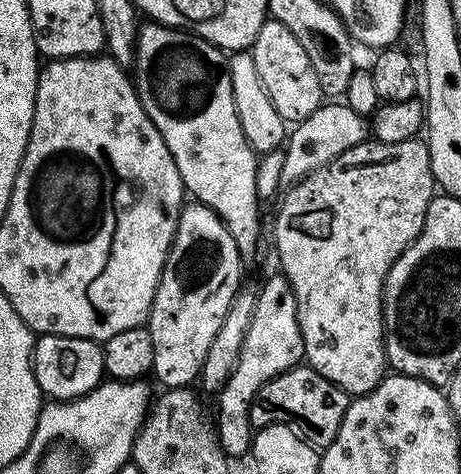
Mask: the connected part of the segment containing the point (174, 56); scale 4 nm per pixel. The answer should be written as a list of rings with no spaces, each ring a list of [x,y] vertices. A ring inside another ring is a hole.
[[[145,22],[137,29],[137,53],[131,79],[147,118],[155,122],[155,130],[163,134],[163,142],[167,142],[175,166],[179,166],[179,178],[186,193],[196,203],[215,210],[227,230],[231,230],[242,257],[255,255],[257,243],[261,240],[261,204],[255,186],[259,156],[247,138],[243,138],[243,126],[239,126],[239,114],[235,114],[235,94],[231,90],[226,53],[201,36],[194,36],[192,31]]]

